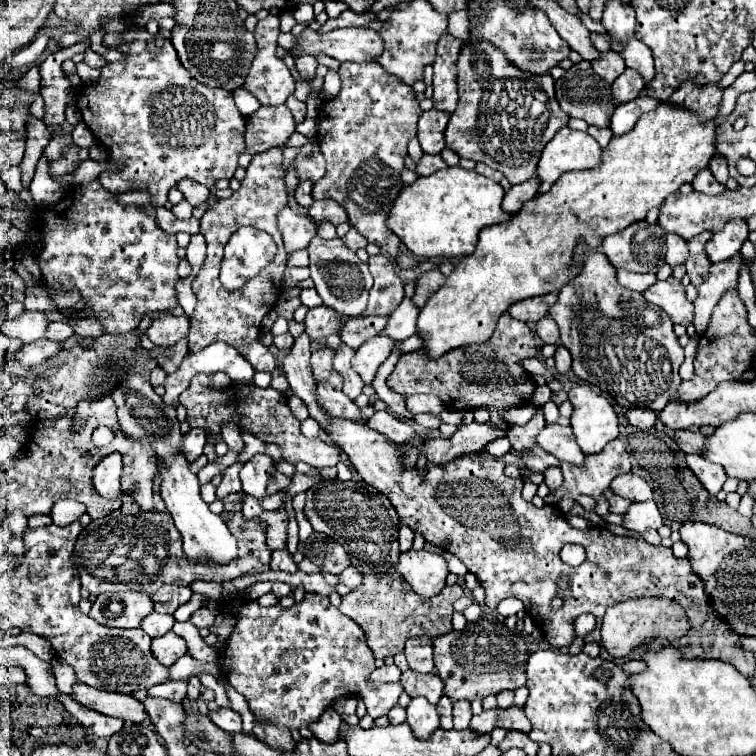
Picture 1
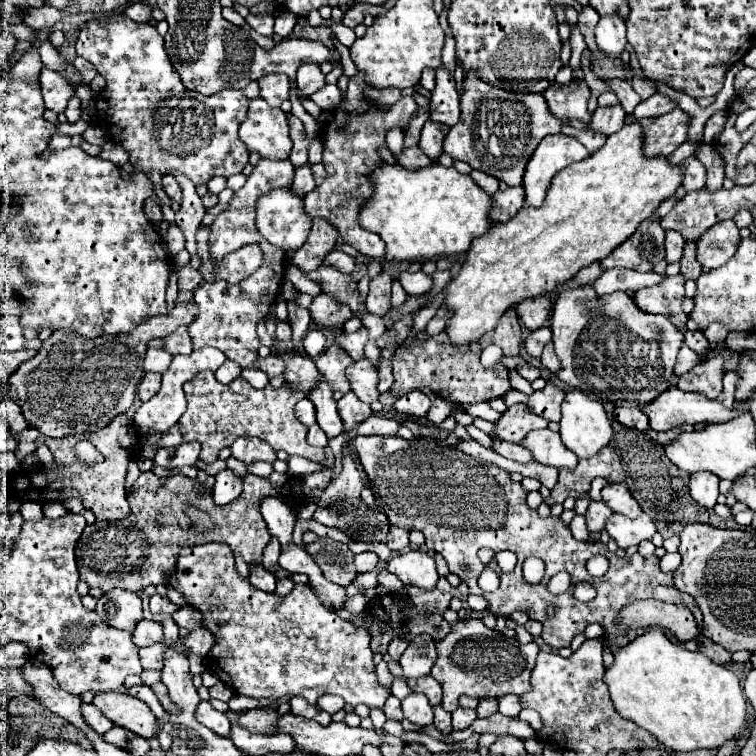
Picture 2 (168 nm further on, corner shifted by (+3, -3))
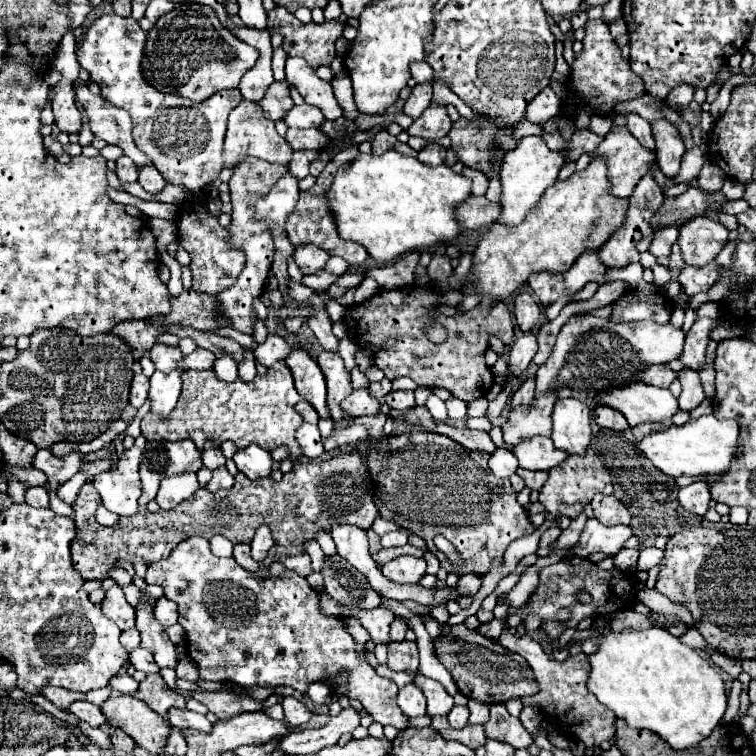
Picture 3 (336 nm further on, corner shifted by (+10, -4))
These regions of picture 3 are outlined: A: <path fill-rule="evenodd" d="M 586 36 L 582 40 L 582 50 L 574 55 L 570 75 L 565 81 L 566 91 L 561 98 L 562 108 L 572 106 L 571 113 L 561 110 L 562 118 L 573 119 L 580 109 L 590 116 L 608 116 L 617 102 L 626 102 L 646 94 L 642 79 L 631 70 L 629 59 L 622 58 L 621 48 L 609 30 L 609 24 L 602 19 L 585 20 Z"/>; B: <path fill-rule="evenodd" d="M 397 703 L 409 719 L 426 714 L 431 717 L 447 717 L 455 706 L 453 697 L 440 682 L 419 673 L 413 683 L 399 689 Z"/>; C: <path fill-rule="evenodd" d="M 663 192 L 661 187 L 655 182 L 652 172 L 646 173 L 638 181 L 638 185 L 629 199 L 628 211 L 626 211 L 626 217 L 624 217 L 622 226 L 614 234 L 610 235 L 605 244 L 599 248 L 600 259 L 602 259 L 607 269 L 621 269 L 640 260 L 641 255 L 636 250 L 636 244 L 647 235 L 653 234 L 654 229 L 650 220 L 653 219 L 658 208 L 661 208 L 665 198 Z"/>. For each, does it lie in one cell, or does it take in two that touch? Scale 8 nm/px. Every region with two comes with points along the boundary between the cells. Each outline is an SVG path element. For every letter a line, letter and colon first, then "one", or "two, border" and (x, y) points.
A: one
B: two, border (412, 683), (423, 693), (427, 713)
C: one

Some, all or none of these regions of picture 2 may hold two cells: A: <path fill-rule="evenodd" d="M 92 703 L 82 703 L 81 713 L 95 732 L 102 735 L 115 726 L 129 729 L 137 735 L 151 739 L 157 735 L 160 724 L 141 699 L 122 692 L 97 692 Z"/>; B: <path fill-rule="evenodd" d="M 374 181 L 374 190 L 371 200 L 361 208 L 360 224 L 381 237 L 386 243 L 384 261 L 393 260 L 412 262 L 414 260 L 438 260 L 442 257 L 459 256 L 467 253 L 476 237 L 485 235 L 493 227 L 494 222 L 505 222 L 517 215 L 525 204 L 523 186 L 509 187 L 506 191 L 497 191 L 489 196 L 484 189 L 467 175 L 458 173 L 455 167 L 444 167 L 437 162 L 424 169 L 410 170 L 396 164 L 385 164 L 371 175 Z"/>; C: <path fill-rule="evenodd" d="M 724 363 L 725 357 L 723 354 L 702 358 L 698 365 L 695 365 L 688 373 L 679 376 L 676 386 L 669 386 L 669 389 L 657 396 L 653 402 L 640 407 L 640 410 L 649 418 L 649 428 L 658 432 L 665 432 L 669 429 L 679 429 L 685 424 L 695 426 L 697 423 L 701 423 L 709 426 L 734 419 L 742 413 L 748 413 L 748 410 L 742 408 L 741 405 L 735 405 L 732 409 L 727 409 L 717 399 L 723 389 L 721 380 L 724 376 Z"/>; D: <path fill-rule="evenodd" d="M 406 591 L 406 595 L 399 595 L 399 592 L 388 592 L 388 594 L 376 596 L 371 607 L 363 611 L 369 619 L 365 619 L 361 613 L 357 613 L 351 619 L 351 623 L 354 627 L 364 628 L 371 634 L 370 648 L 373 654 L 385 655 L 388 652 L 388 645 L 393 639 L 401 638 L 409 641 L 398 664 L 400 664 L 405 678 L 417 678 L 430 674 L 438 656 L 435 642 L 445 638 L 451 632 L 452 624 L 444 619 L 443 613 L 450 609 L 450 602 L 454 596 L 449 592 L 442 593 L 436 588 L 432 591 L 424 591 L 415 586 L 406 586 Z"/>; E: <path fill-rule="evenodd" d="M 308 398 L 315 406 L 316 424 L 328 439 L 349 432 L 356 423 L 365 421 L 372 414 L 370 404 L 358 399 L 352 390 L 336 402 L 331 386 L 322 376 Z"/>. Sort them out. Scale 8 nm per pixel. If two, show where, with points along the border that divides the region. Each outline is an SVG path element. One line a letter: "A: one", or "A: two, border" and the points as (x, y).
A: two, border (92, 704), (104, 714), (116, 725)
B: two, border (492, 196), (493, 208), (489, 216), (494, 221)
C: two, border (676, 386), (682, 390), (702, 393), (708, 398), (716, 398)
D: two, border (410, 641), (416, 634), (424, 633), (436, 641)
E: two, border (336, 402), (336, 409), (343, 423), (344, 431)

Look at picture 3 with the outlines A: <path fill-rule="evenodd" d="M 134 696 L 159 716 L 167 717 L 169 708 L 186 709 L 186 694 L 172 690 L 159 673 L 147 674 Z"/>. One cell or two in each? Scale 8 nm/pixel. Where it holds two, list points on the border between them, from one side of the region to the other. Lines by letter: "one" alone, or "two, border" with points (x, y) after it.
A: one

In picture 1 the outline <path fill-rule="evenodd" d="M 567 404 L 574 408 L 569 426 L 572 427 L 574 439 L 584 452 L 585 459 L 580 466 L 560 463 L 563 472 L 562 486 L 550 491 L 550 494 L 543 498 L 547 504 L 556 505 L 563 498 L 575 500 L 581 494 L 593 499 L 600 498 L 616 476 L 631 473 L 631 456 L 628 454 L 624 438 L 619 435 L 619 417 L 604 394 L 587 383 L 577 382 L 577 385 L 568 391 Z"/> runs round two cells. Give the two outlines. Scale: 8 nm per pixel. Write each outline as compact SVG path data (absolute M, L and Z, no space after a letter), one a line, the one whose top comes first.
M579 383L568 391L568 405L574 412L570 416L570 425L574 439L585 455L595 454L604 448L608 442L620 438L619 417L609 400L599 390L587 383Z
M620 437L608 442L602 451L595 454L585 455L584 463L580 466L567 464L567 462L560 463L559 466L563 472L562 486L555 491L550 491L550 494L543 498L547 504L556 505L558 501L563 498L575 500L581 494L590 496L593 499L600 498L603 496L604 490L607 490L610 487L612 480L614 480L616 476L631 473L632 463L624 438Z

